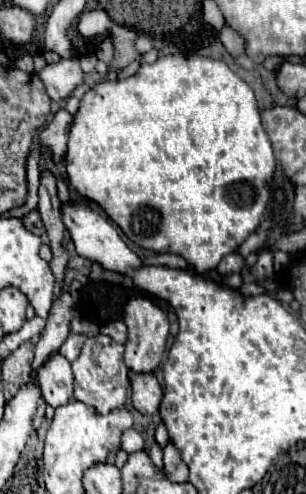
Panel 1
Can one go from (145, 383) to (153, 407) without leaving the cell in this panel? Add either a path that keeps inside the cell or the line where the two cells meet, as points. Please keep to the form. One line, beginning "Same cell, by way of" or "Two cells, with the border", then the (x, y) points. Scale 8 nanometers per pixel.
Same cell, by way of (147, 394)

